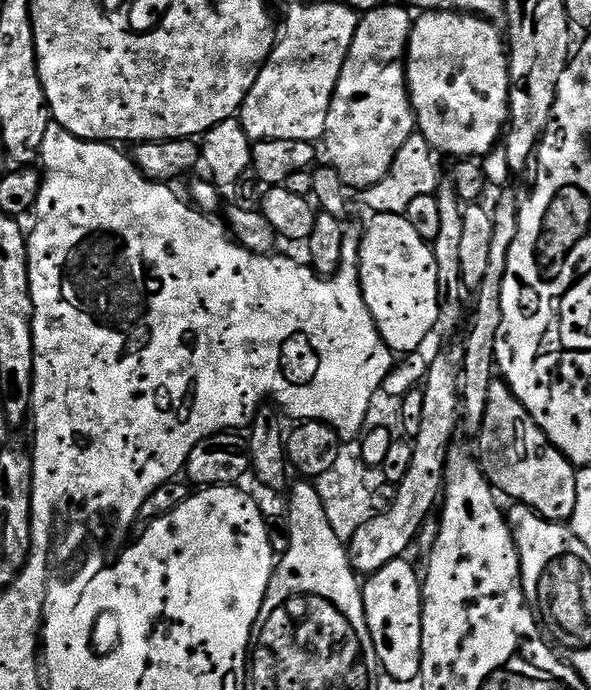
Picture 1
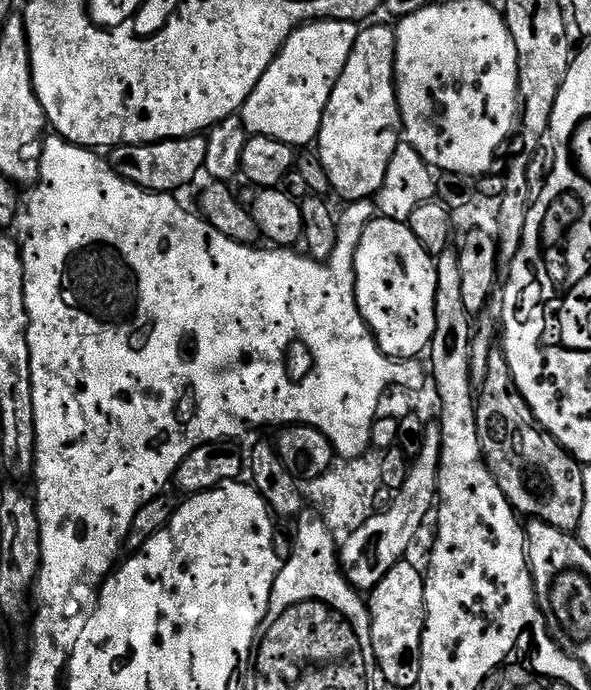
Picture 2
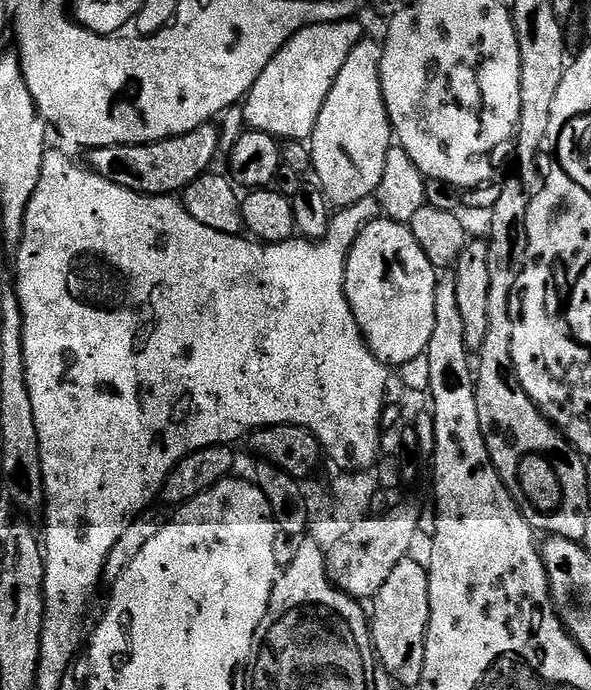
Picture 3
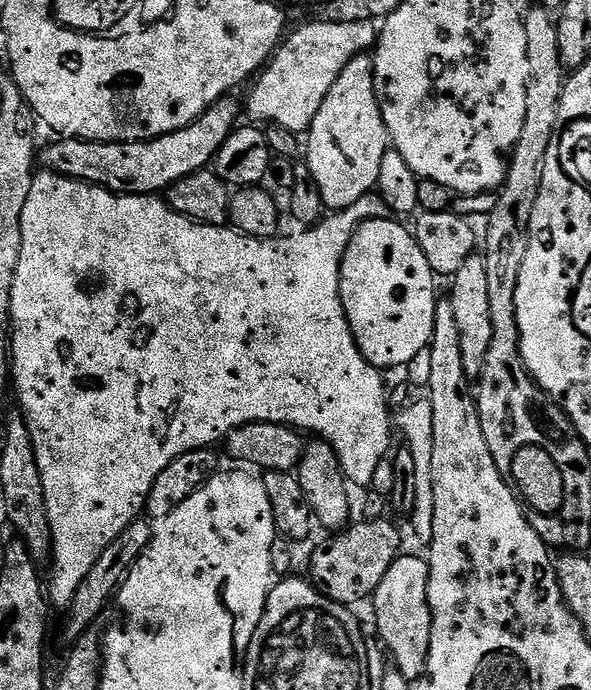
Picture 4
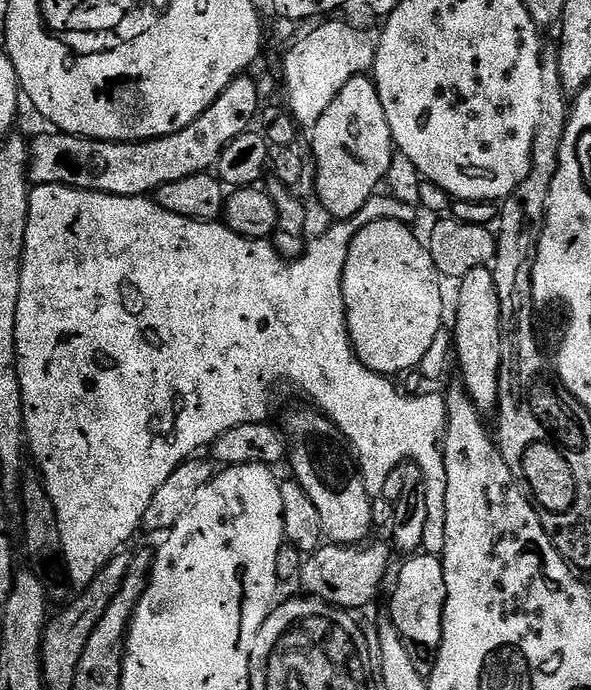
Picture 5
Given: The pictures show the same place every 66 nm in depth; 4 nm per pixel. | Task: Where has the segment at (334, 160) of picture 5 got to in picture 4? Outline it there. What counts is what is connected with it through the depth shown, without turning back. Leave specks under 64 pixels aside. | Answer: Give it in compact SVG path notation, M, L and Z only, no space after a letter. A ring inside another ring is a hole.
M371 55L354 57L346 70L338 74L330 94L326 94L318 114L314 114L306 139L306 163L322 194L325 209L354 206L354 202L376 188L378 170L382 170L382 158L390 150L390 141L376 97Z

